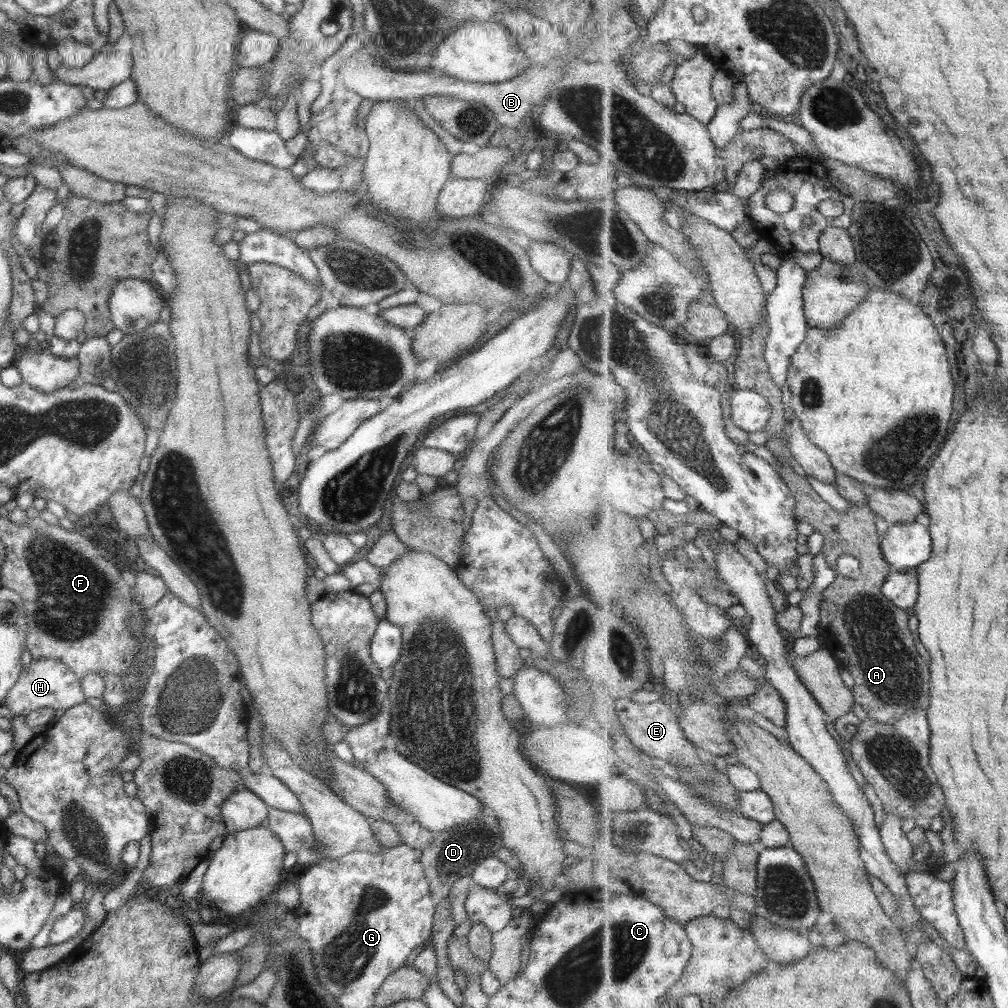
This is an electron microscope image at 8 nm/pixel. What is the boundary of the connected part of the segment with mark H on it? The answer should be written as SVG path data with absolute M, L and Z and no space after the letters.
M40 659L31 661L27 669L21 668L15 684L7 692L2 705L15 716L25 716L31 711L42 708L65 711L84 701L79 681L75 679L75 675L67 669L67 666L55 659Z

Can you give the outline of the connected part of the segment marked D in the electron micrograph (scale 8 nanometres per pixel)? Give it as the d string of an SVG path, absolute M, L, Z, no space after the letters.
M477 813L469 822L456 824L443 832L432 833L431 842L420 852L419 857L432 897L437 901L445 899L454 880L469 875L480 860L491 857L501 847L497 819L481 813Z

